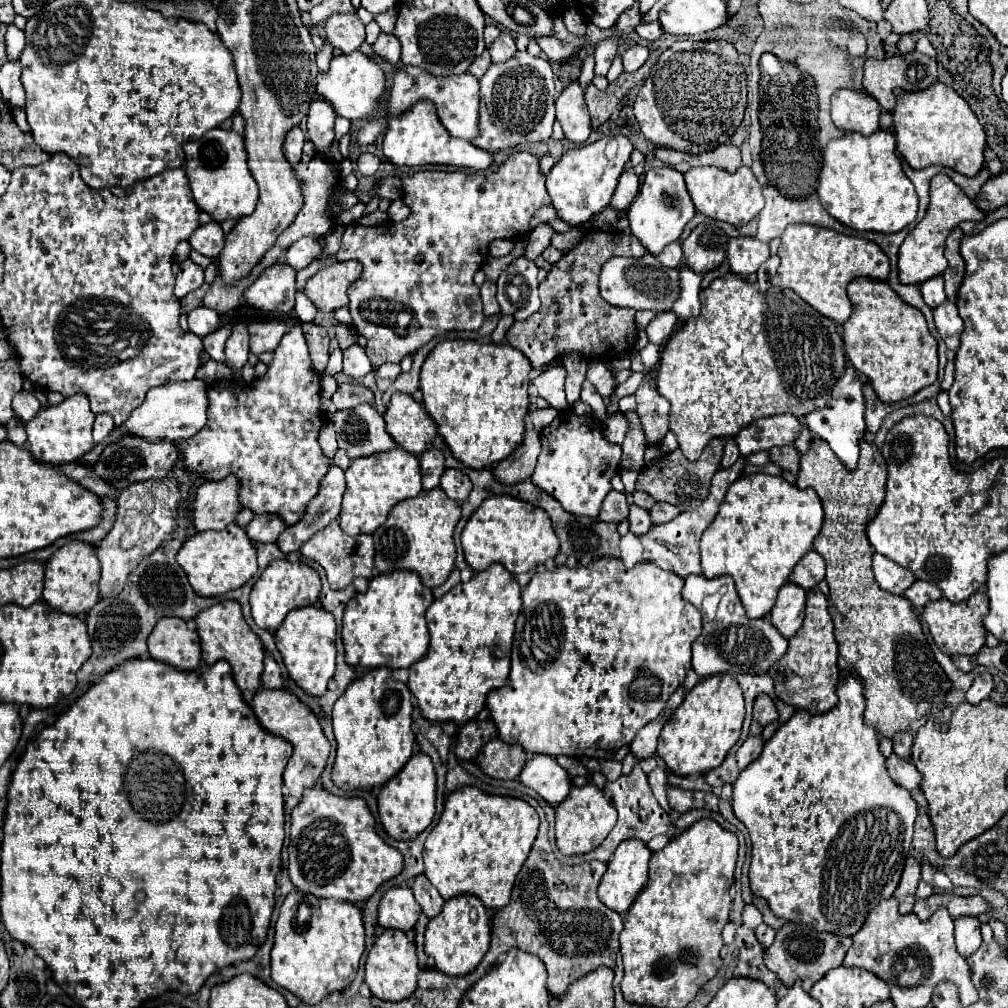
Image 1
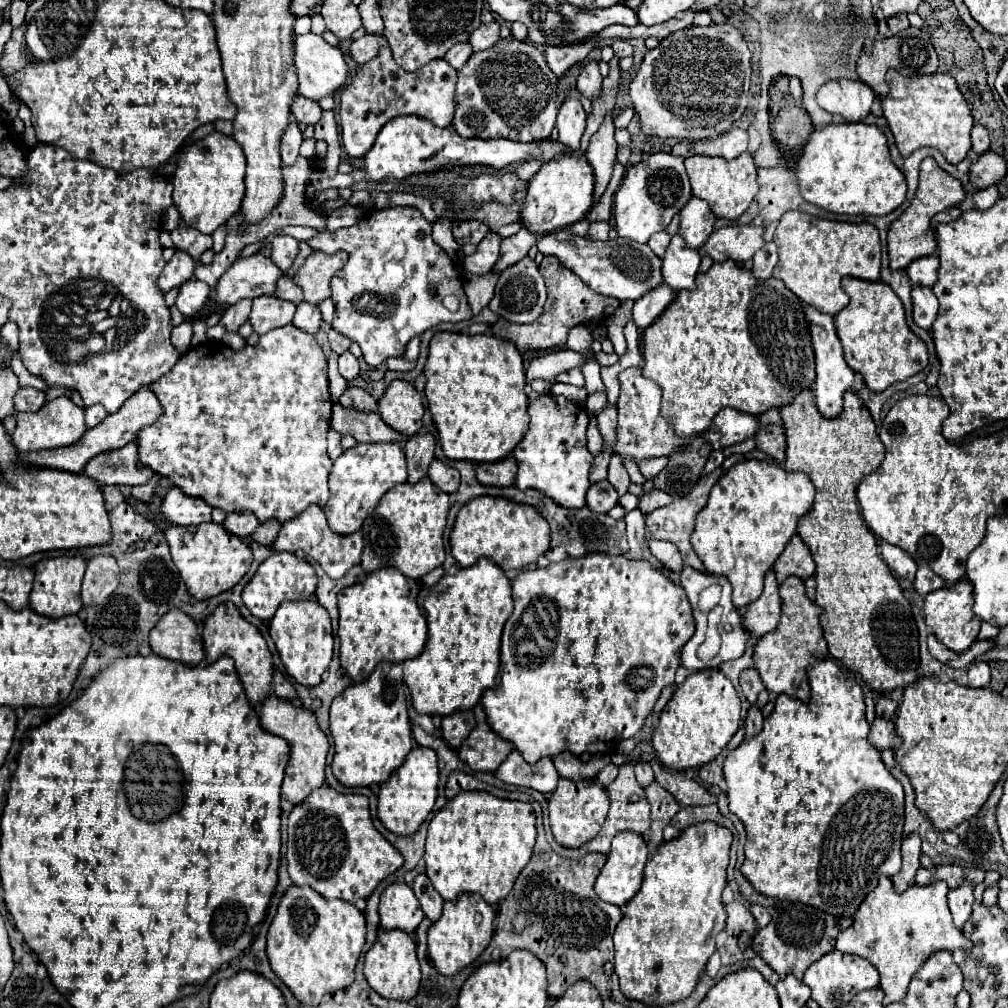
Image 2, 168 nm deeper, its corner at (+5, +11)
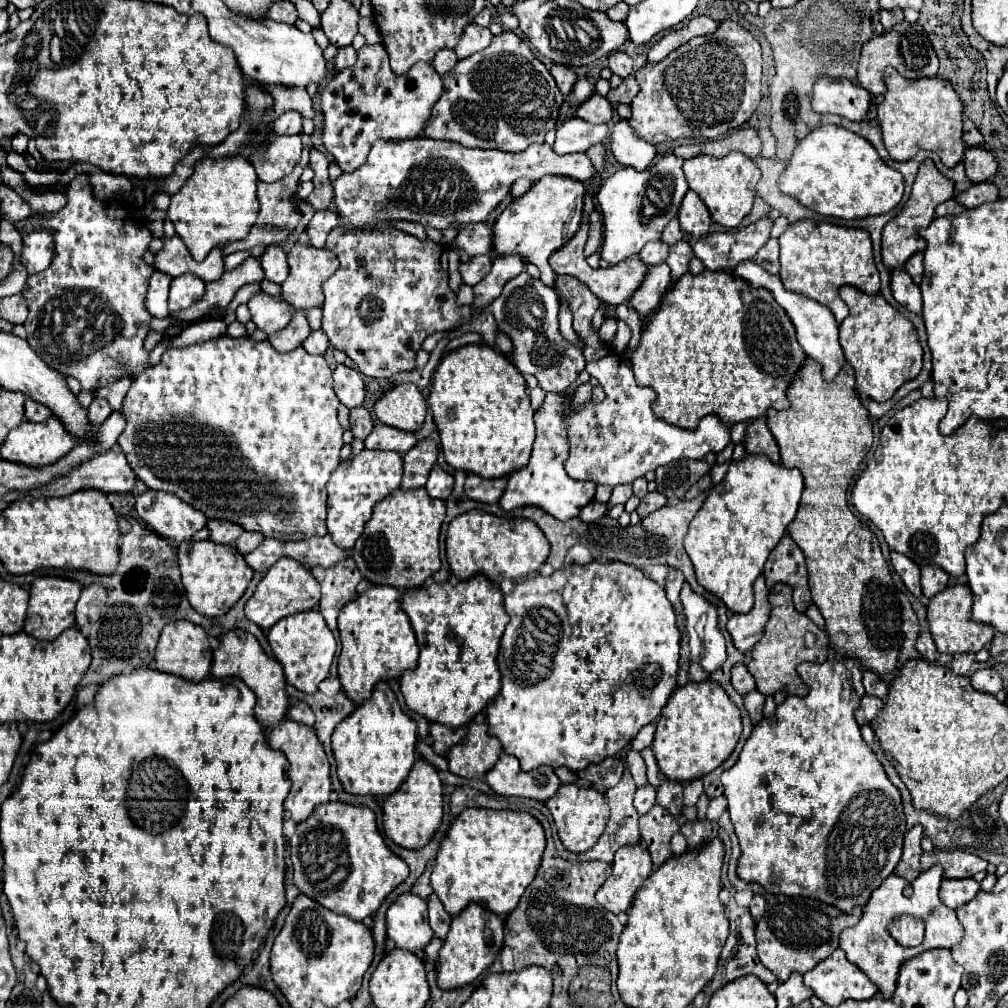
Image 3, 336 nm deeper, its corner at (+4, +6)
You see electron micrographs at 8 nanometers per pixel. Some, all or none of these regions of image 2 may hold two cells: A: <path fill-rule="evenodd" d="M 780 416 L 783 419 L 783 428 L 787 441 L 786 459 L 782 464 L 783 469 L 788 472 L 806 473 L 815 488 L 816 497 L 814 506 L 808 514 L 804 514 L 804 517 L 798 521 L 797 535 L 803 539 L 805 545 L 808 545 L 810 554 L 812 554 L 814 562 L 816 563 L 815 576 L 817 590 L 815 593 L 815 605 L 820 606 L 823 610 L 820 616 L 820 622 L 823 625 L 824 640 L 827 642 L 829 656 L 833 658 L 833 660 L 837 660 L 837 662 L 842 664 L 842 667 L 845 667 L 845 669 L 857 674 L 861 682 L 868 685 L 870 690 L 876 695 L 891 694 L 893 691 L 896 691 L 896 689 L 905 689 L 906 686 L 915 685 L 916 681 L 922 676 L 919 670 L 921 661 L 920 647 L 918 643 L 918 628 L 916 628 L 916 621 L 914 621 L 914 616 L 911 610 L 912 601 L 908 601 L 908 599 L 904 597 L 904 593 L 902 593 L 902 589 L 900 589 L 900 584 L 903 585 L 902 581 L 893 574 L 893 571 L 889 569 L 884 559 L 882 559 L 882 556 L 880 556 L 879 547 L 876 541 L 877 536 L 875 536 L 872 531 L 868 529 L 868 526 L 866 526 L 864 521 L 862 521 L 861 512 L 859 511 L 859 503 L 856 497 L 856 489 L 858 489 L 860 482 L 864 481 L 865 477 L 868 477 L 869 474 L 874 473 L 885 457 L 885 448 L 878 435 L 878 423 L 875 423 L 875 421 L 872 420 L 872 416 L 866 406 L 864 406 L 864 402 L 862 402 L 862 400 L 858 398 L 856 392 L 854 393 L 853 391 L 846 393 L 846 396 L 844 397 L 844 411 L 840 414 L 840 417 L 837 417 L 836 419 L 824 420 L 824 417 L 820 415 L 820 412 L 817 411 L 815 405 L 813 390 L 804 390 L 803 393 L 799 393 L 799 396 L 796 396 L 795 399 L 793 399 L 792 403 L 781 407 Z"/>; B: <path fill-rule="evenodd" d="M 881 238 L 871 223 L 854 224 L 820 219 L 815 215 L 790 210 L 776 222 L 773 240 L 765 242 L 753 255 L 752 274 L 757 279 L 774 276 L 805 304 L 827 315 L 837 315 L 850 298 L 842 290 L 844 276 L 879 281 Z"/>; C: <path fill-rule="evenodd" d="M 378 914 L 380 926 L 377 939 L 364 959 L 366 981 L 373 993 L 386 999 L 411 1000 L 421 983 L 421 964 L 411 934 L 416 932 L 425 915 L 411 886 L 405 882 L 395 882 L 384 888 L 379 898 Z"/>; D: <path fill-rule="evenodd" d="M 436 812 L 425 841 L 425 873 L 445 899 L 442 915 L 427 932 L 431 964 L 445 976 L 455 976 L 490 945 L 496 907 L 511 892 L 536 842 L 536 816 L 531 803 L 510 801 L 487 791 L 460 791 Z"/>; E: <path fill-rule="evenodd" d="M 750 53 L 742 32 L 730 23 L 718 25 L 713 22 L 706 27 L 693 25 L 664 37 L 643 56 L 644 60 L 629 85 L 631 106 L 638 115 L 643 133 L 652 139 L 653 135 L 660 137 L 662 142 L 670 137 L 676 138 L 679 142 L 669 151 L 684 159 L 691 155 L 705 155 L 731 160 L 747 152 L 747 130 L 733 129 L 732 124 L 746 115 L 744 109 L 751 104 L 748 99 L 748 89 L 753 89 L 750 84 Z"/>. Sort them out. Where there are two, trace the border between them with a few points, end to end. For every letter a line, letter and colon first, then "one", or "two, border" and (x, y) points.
A: one
B: two, border (774, 240), (778, 257), (773, 266), (773, 275)
C: two, border (380, 926), (388, 929), (400, 928), (410, 934)
D: two, border (445, 901), (455, 900), (463, 892), (476, 892), (495, 907)
E: two, border (731, 129), (709, 139), (679, 140)

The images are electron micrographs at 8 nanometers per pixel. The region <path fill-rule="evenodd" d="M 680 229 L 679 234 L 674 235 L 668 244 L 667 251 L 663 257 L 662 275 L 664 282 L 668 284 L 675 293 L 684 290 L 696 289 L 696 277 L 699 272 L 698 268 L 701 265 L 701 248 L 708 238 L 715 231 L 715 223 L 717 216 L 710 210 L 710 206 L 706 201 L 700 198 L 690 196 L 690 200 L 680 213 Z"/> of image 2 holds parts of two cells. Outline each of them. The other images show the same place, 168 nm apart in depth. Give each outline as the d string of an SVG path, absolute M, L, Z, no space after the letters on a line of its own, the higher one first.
M690 196L690 200L680 213L679 235L683 236L687 247L701 250L704 243L715 231L717 216L706 201Z
M674 235L663 257L664 282L675 293L696 289L695 280L701 265L701 256L701 251L687 247L683 236Z

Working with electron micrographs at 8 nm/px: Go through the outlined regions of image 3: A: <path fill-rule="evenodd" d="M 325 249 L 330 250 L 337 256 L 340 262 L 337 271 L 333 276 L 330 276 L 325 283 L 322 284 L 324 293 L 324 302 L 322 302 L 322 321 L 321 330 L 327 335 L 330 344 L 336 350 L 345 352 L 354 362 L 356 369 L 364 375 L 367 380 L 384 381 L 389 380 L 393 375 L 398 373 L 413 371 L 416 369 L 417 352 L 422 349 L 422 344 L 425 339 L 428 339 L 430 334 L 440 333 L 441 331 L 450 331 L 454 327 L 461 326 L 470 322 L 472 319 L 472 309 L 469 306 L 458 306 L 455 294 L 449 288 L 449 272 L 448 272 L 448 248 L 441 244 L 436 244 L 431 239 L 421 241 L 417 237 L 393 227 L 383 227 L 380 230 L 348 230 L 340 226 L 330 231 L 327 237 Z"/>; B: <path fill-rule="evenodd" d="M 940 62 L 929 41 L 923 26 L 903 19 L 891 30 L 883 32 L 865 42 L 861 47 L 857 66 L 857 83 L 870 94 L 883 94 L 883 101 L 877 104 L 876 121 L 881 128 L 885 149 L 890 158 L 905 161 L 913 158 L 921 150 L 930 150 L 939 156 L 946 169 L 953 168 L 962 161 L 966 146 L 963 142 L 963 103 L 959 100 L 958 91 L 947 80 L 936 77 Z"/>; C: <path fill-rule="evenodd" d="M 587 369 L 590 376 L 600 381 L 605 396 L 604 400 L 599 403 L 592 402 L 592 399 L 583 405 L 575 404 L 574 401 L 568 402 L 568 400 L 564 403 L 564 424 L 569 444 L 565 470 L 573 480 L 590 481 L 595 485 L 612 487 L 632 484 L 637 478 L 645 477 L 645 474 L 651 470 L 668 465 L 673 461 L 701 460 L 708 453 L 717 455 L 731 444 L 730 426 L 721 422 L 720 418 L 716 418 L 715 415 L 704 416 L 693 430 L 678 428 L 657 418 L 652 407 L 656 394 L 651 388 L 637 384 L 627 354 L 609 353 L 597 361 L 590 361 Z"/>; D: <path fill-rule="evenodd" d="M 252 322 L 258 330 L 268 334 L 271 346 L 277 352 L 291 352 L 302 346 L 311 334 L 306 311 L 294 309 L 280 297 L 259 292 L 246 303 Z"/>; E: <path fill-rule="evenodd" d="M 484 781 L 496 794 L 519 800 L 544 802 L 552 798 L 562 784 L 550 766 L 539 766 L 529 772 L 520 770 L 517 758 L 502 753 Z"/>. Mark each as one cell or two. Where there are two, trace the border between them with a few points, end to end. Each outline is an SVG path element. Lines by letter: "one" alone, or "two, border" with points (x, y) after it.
A: one
B: two, border (935, 77), (909, 79), (889, 66), (883, 72), (886, 86), (883, 95)
C: one
D: two, border (294, 309), (288, 324), (268, 335)
E: one

